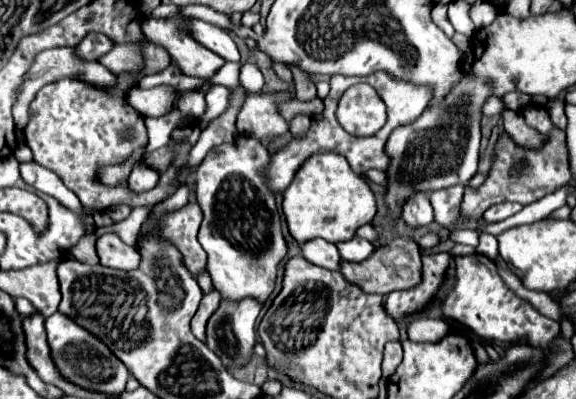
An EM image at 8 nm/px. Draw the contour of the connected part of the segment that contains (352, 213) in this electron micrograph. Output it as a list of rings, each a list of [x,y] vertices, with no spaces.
[[[316,154],[310,156],[300,172],[296,172],[292,184],[284,192],[282,210],[290,228],[290,234],[302,244],[312,238],[324,238],[328,242],[342,242],[344,232],[356,234],[356,228],[368,224],[376,214],[376,200],[366,184],[366,178],[352,172],[344,156]]]

